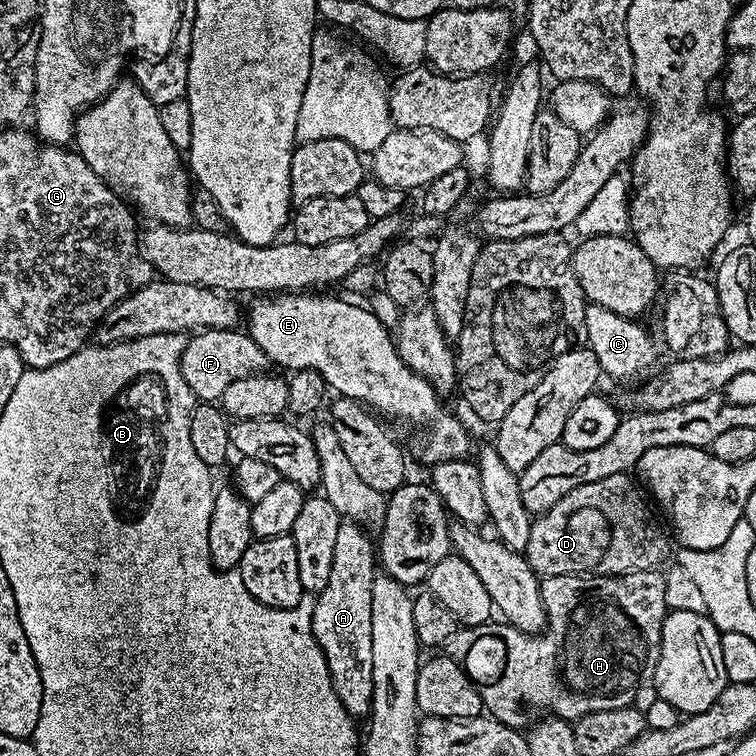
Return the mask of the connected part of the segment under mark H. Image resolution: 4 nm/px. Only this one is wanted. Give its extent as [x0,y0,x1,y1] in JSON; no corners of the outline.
[476,570,670,730]

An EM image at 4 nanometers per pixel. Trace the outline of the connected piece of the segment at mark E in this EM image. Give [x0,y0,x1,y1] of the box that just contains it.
[246,290,468,466]

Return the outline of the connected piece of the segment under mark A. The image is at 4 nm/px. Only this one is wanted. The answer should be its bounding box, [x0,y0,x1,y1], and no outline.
[312,522,378,718]

